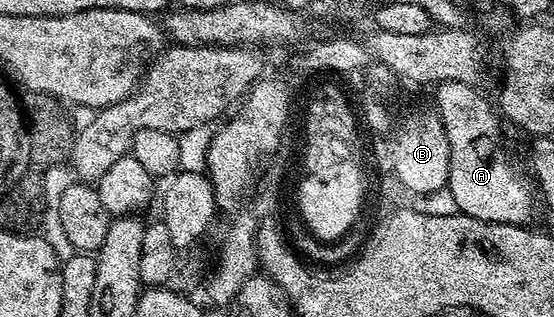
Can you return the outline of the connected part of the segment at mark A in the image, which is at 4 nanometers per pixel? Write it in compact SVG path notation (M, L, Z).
M441 81L434 89L434 110L445 125L449 144L447 188L454 195L459 212L474 219L528 225L532 217L533 186L524 182L523 175L504 150L504 137L500 134L502 121L493 102L491 105L476 88L466 81Z

